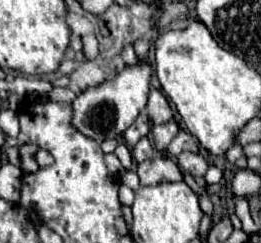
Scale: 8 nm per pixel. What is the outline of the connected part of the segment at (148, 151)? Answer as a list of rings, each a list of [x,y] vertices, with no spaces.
[[[148,137],[140,139],[140,141],[134,145],[134,149],[132,149],[132,159],[134,159],[136,163],[142,163],[142,161],[146,161],[146,159],[152,159],[154,155],[156,155],[156,149],[154,149],[154,145],[152,145],[152,141],[150,141]]]

